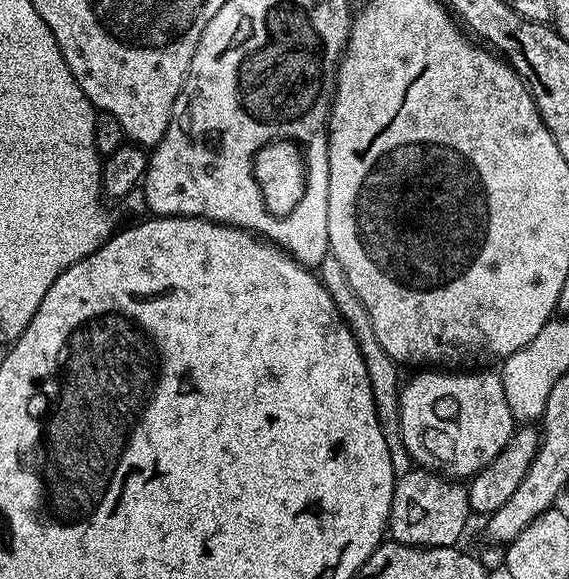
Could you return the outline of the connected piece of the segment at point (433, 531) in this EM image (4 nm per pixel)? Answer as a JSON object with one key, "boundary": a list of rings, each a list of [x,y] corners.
{"boundary":[[[411,469],[398,476],[393,489],[393,505],[391,506],[391,522],[389,535],[392,540],[404,543],[410,547],[453,547],[460,541],[463,530],[467,527],[467,518],[472,518],[473,512],[469,505],[467,487],[462,482],[452,481],[431,469]]]}

